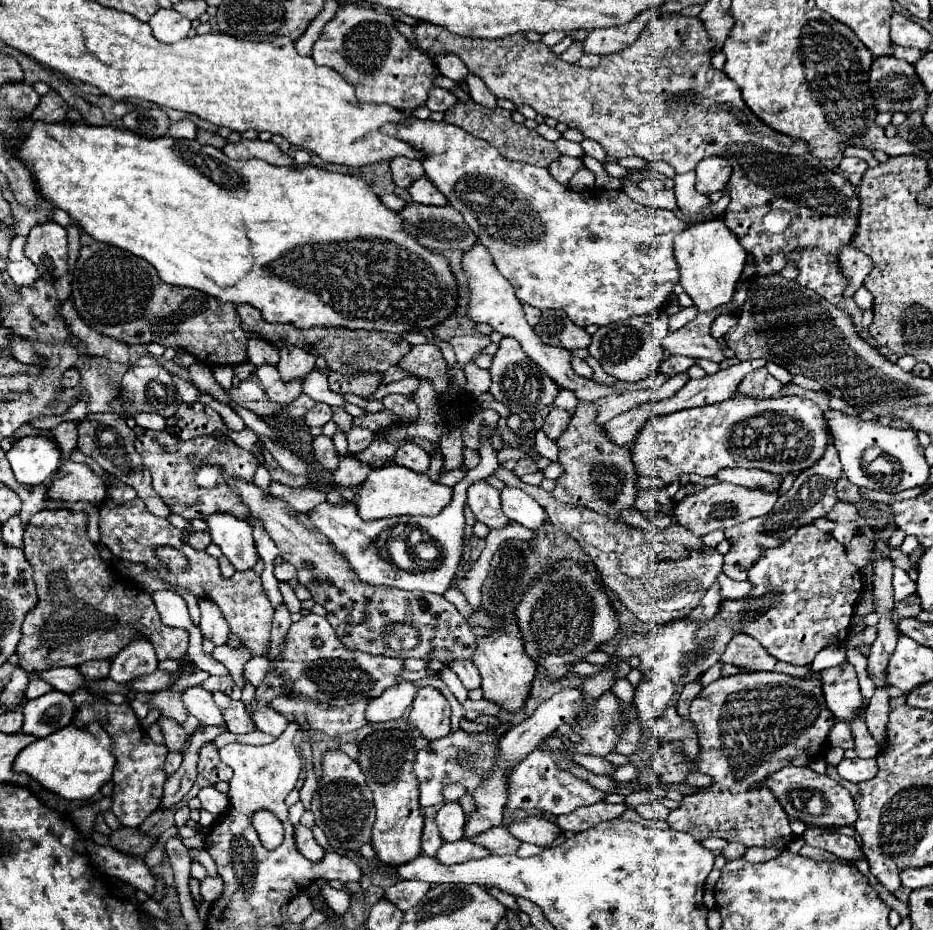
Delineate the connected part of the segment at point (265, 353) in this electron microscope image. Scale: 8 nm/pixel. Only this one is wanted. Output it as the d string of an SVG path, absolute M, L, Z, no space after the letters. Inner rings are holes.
M251 335L249 337L249 345L247 345L247 355L249 361L259 367L259 365L277 365L279 361L279 349L273 347L273 343L265 343L265 339L261 339L261 335Z

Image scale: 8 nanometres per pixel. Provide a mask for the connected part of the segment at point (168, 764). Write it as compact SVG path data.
M169 751L169 755L167 755L167 761L165 761L165 771L167 771L167 777L179 769L179 765L181 765L181 759L183 759L183 755L181 755L179 751Z

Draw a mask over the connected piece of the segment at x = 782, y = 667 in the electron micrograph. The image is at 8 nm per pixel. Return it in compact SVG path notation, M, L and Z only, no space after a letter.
M745 633L733 635L725 653L721 655L721 661L749 667L749 671L779 671L779 673L787 673L803 679L813 673L807 667L797 667L797 665L789 665L773 659L751 635L745 635Z

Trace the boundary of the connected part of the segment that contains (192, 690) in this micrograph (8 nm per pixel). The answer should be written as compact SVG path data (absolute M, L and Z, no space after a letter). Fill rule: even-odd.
M201 685L189 687L181 693L181 701L185 703L187 711L197 717L203 725L225 725L221 711L211 699L211 693L205 691Z

